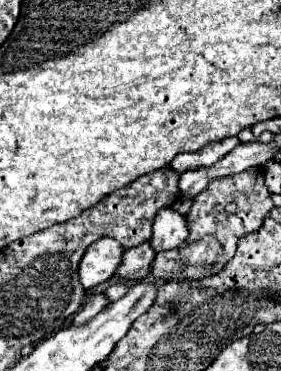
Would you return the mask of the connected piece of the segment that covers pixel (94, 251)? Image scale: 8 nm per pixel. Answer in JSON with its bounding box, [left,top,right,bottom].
[79,237,123,289]

